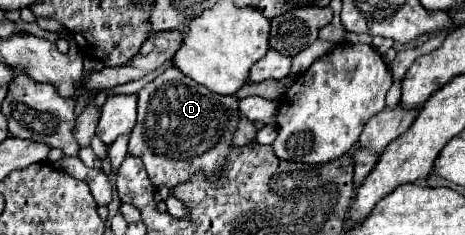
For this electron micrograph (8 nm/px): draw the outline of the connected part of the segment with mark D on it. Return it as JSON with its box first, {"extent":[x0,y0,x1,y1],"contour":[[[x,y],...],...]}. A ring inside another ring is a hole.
{"extent":[129,67,239,189],"contour":[[[169,67],[137,93],[137,103],[139,103],[137,105],[137,125],[131,133],[129,155],[135,155],[145,163],[147,173],[155,187],[165,185],[173,189],[175,185],[187,181],[193,173],[201,169],[205,171],[205,175],[221,171],[225,157],[229,155],[233,147],[231,139],[233,139],[237,121],[239,121],[239,109],[237,109],[239,99],[235,95],[229,97],[229,95],[211,93],[203,85],[185,77],[177,67]]]}

